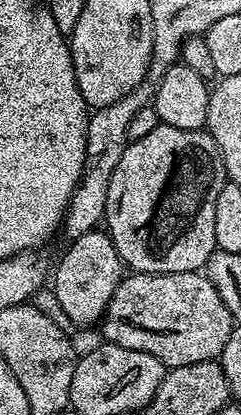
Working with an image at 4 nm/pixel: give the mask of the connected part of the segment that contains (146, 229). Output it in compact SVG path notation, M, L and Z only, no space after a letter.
M161 123L154 127L154 131L150 131L150 135L142 135L142 139L129 141L126 151L122 151L122 159L118 167L114 167L114 175L110 175L110 191L106 191L106 211L103 220L106 232L112 238L121 262L132 273L194 273L203 270L207 266L210 255L217 250L214 235L214 207L218 203L218 191L222 191L225 183L224 160L220 158L212 134L207 131L179 129Z

